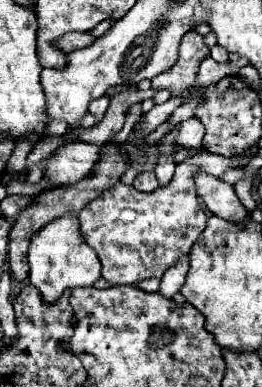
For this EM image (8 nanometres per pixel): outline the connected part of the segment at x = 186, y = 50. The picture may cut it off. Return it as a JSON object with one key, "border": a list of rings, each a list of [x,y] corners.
{"border":[[[188,31],[182,37],[180,45],[180,59],[174,69],[166,71],[152,79],[152,89],[168,89],[172,97],[182,97],[182,103],[190,99],[190,95],[200,89],[198,85],[198,69],[200,63],[210,55],[210,49],[204,43],[204,35],[196,31]]]}

